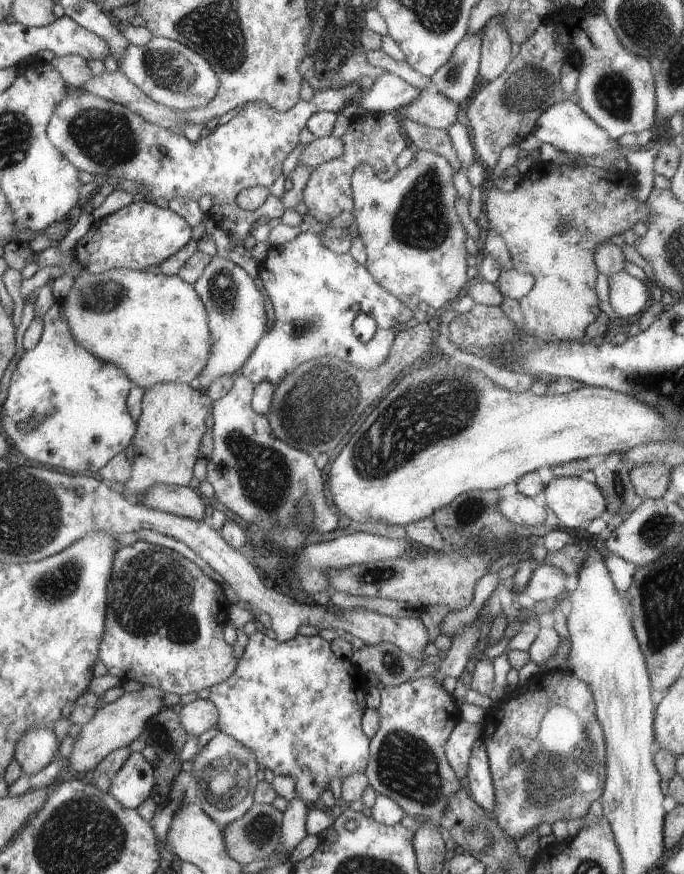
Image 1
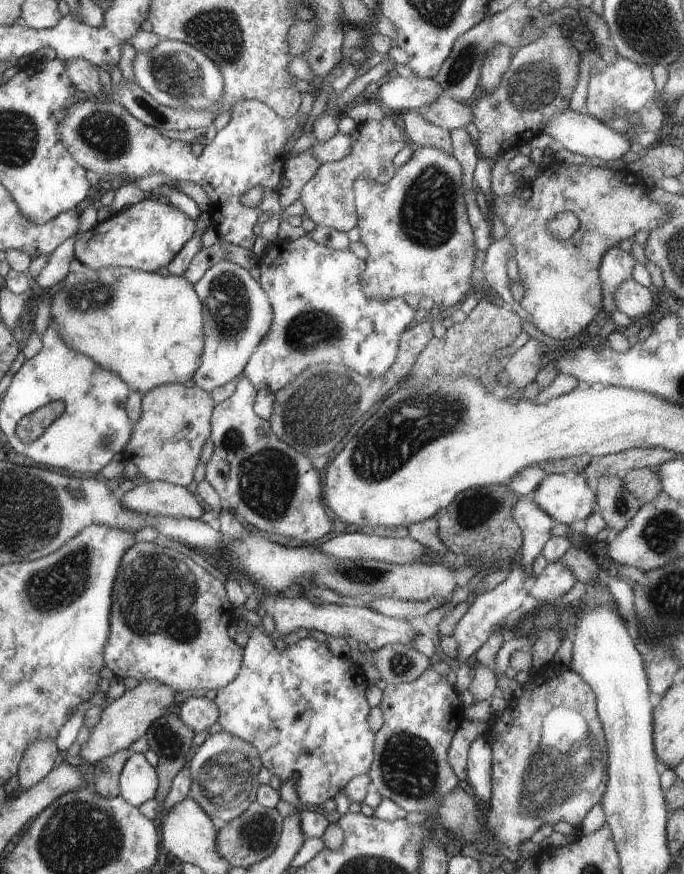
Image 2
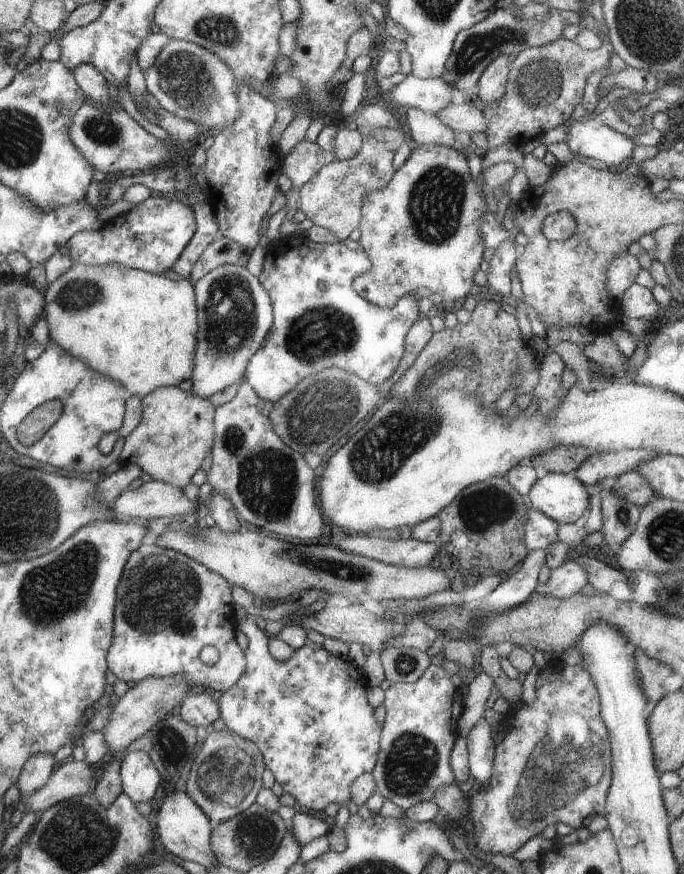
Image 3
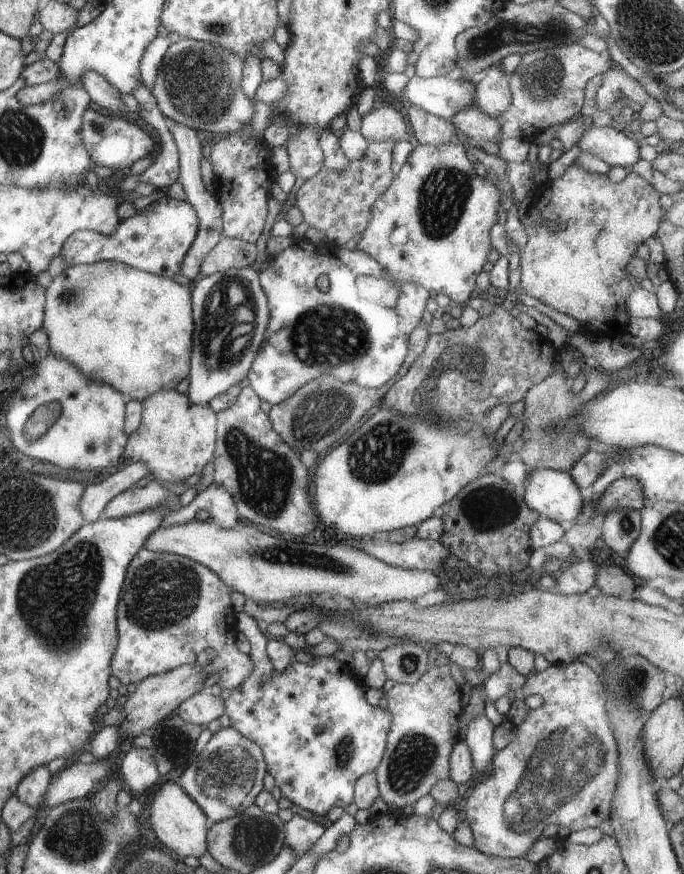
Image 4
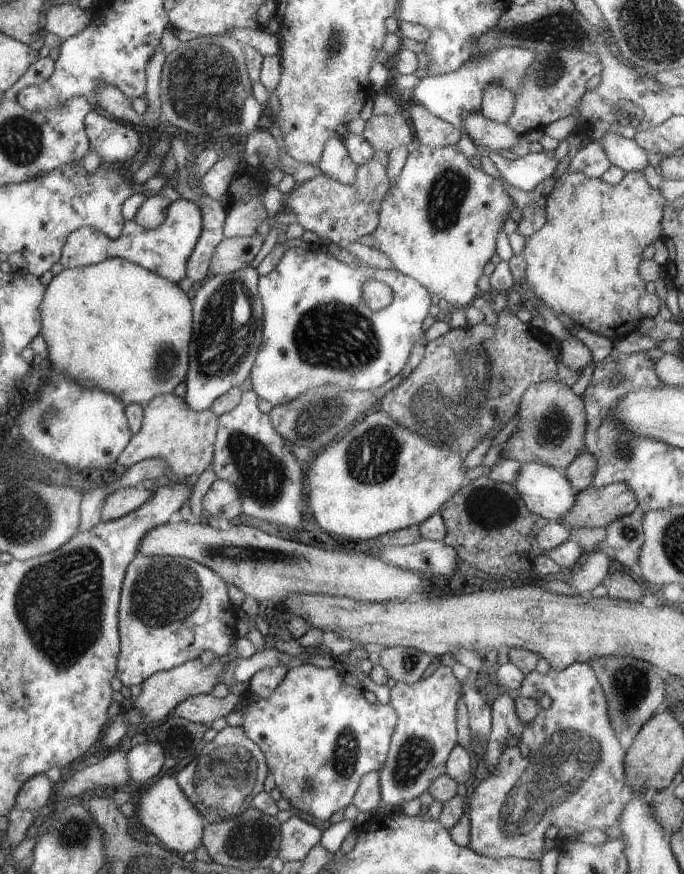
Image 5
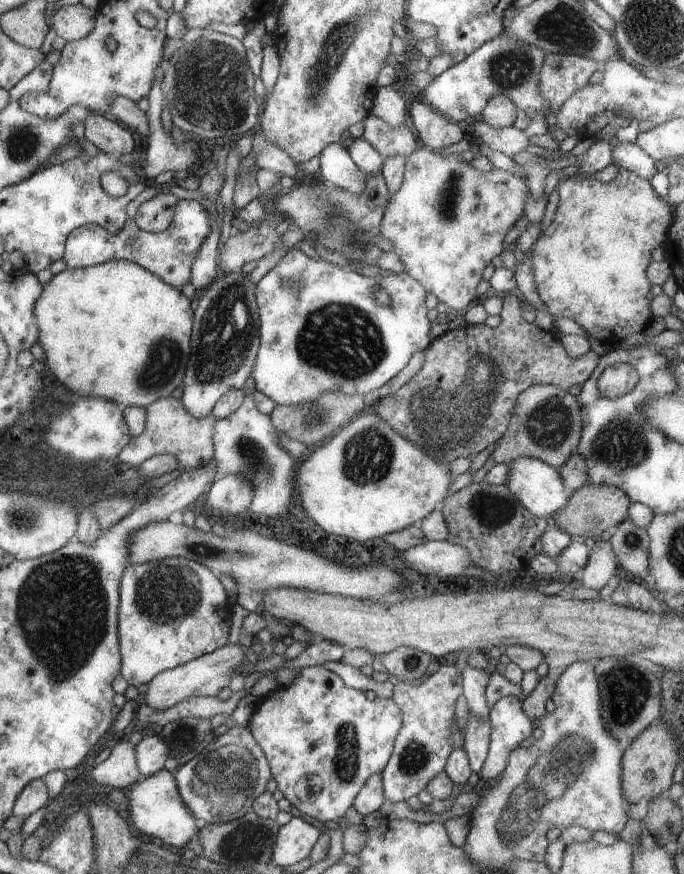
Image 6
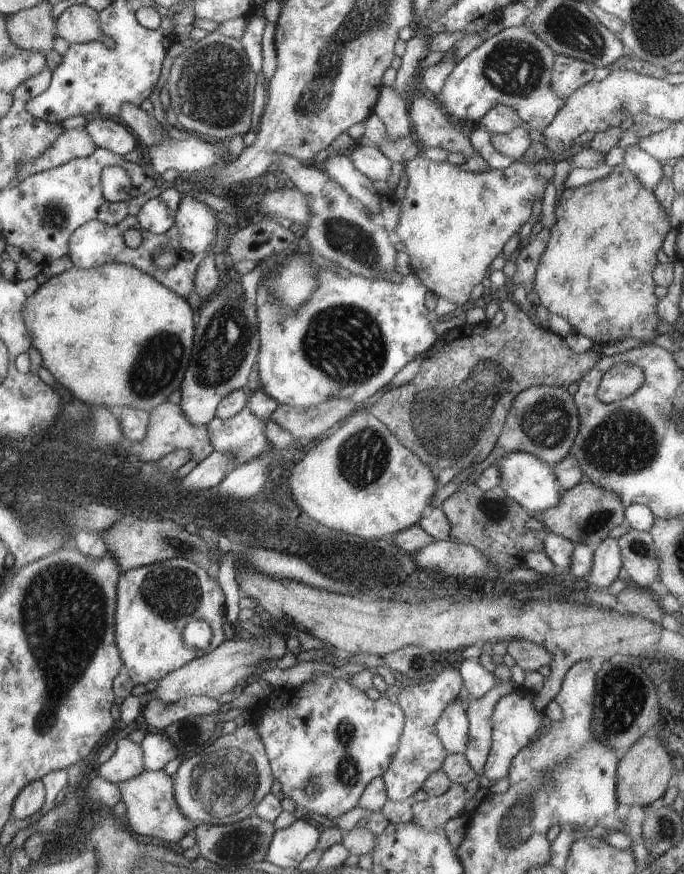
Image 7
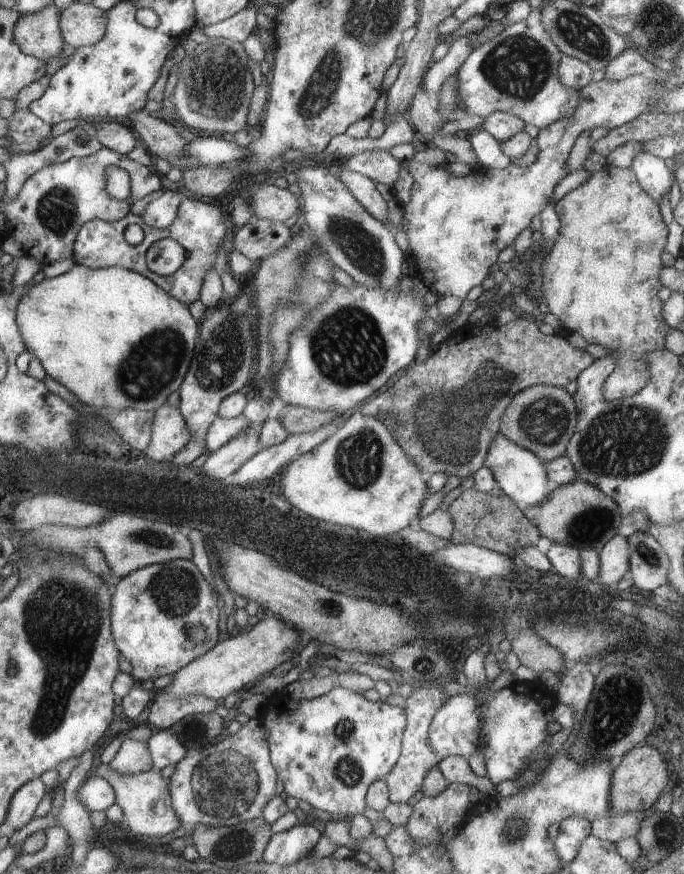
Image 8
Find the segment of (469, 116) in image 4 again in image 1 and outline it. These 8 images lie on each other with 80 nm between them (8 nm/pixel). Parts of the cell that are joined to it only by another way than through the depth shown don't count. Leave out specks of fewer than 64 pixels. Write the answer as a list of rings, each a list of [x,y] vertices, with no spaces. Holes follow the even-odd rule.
[[[422,91],[421,96],[398,110],[402,118],[409,118],[418,124],[429,126],[434,129],[448,130],[454,123],[458,122],[459,104],[442,93],[428,93]]]

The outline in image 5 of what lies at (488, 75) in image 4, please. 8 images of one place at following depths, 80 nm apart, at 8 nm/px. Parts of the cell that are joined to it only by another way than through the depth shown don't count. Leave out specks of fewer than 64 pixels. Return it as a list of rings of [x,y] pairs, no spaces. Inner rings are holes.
[[[495,83],[489,85],[483,93],[483,104],[478,110],[487,119],[497,123],[506,123],[516,106],[516,95],[505,87]]]

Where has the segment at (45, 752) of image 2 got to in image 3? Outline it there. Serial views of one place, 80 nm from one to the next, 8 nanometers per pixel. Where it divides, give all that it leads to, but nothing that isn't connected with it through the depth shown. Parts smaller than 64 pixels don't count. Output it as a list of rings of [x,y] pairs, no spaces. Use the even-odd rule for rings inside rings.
[[[42,753],[32,758],[23,767],[23,772],[17,782],[17,787],[22,797],[30,796],[34,791],[40,790],[55,768],[55,758],[52,755]]]

